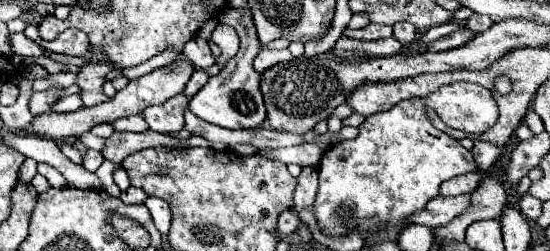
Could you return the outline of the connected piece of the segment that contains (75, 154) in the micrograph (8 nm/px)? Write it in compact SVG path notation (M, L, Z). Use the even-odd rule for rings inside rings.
M58 142L58 148L64 152L66 158L70 158L70 160L76 162L76 164L82 164L82 160L84 160L84 152L82 152L78 146L68 144L68 142Z

